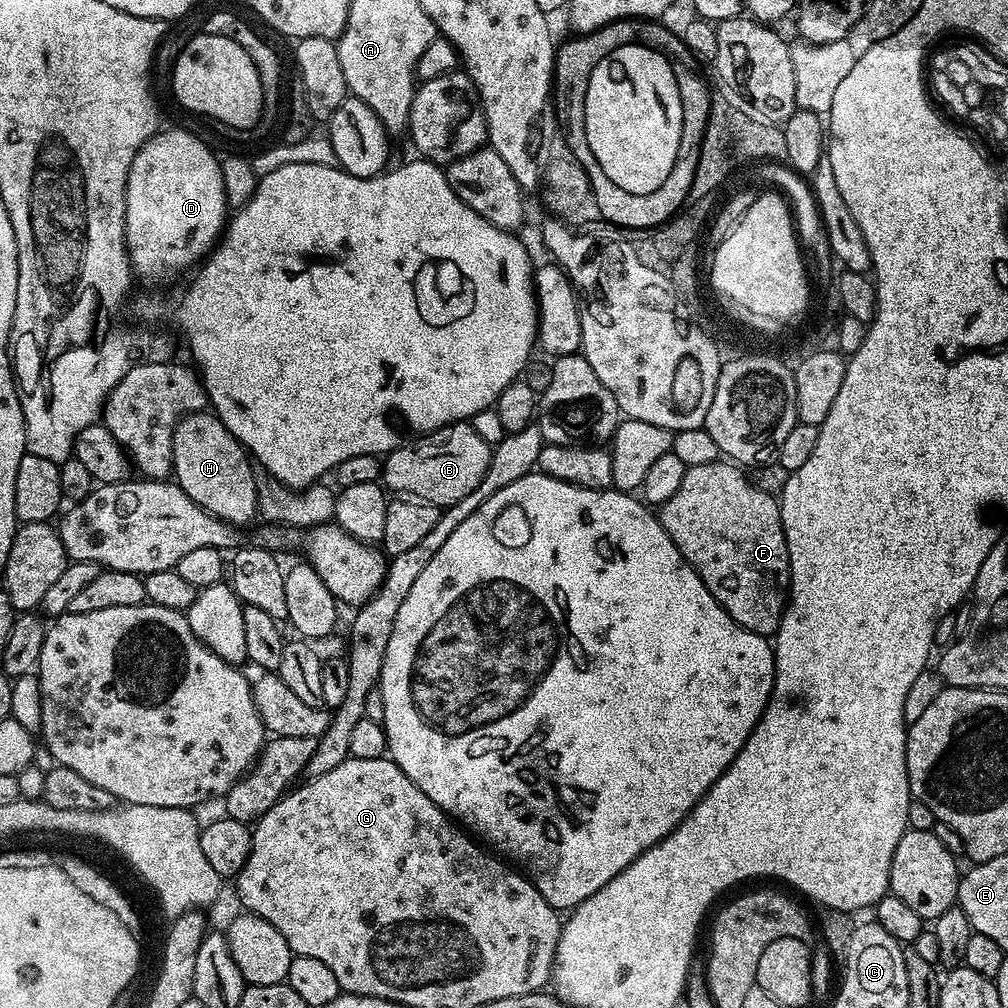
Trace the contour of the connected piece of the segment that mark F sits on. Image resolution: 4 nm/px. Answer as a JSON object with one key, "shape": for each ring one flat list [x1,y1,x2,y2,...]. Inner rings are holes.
{"shape":[[723,459,710,462,706,466,694,466,686,470,682,486,674,498,659,505,658,519,670,534,674,546,686,558,686,562,702,578,706,590,714,594,716,601,741,624,759,636,775,637,780,617,784,615,786,601,790,595,790,573,786,534,780,517,777,497,766,494,753,486,751,479,740,472,735,463]]}

